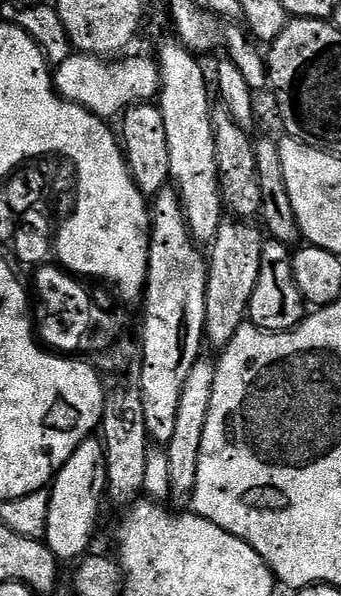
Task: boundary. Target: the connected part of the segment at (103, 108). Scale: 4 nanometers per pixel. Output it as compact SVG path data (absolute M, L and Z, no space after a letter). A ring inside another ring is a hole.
M74 52L63 63L52 70L54 89L66 102L75 102L85 110L103 120L117 119L127 106L140 102L154 102L157 99L160 83L158 81L158 63L150 58L126 58L107 60L94 54Z

